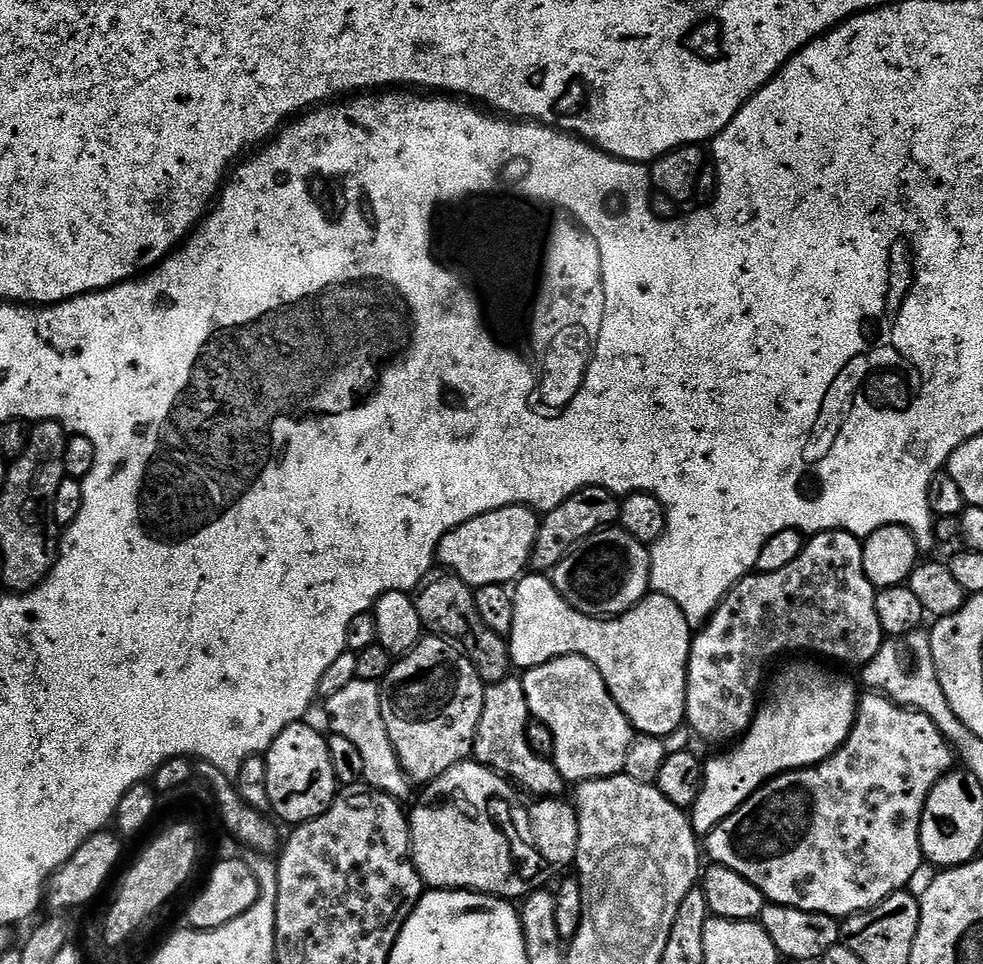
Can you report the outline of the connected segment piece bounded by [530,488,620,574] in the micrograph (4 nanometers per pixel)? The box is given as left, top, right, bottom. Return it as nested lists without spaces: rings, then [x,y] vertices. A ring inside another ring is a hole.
[[[605,488],[582,489],[566,502],[562,502],[562,506],[543,513],[536,549],[532,551],[531,567],[540,574],[551,573],[552,569],[558,566],[558,562],[562,562],[562,558],[566,558],[566,554],[577,544],[601,528],[615,525],[619,518],[620,500],[613,493],[606,491]]]

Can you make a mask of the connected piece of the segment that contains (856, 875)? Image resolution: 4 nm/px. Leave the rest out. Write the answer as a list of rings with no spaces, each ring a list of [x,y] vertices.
[[[869,691],[864,695],[859,697],[856,705],[856,721],[846,742],[833,756],[827,756],[823,762],[813,767],[795,768],[792,772],[784,772],[781,776],[775,776],[767,784],[763,784],[749,800],[742,802],[742,806],[738,806],[738,810],[734,810],[734,814],[730,814],[706,837],[707,859],[709,856],[708,860],[713,865],[724,865],[730,870],[736,871],[742,878],[748,879],[761,891],[765,901],[782,906],[794,906],[798,910],[810,910],[811,912],[830,914],[837,918],[847,918],[855,912],[870,910],[881,904],[887,896],[907,889],[910,878],[914,878],[914,870],[918,870],[918,866],[922,862],[920,851],[922,810],[930,790],[934,790],[934,786],[947,772],[953,771],[954,749],[942,734],[942,730],[938,730],[938,726],[934,726],[934,722],[930,722],[930,718],[926,718],[926,714],[917,712],[914,708],[898,706],[894,701],[880,695],[879,692]]]

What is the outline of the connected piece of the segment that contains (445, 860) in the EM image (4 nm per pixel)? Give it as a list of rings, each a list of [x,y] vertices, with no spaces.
[[[472,758],[450,766],[446,774],[427,785],[426,792],[429,804],[420,804],[410,812],[408,829],[412,835],[411,867],[418,870],[429,889],[471,890],[516,902],[529,892],[548,886],[552,879],[555,881],[564,874],[559,872],[567,868],[569,871],[575,865],[578,818],[575,807],[569,801],[567,804],[567,799],[525,798],[512,781]]]

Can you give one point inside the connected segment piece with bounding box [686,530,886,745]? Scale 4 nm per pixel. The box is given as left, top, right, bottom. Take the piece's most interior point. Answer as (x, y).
(823, 603)

